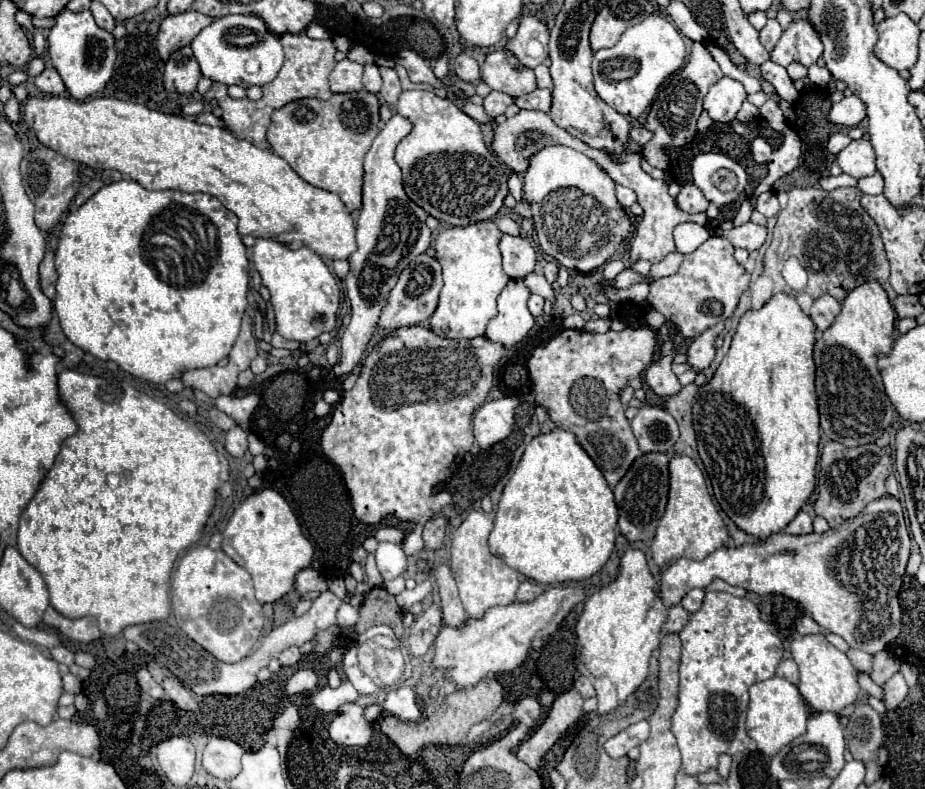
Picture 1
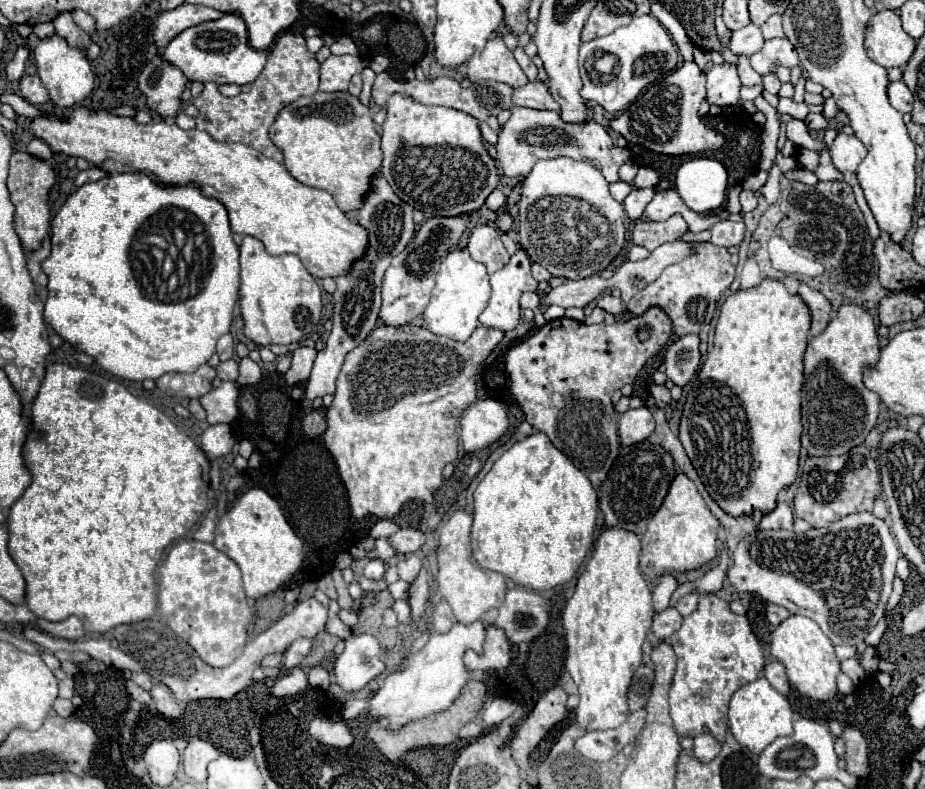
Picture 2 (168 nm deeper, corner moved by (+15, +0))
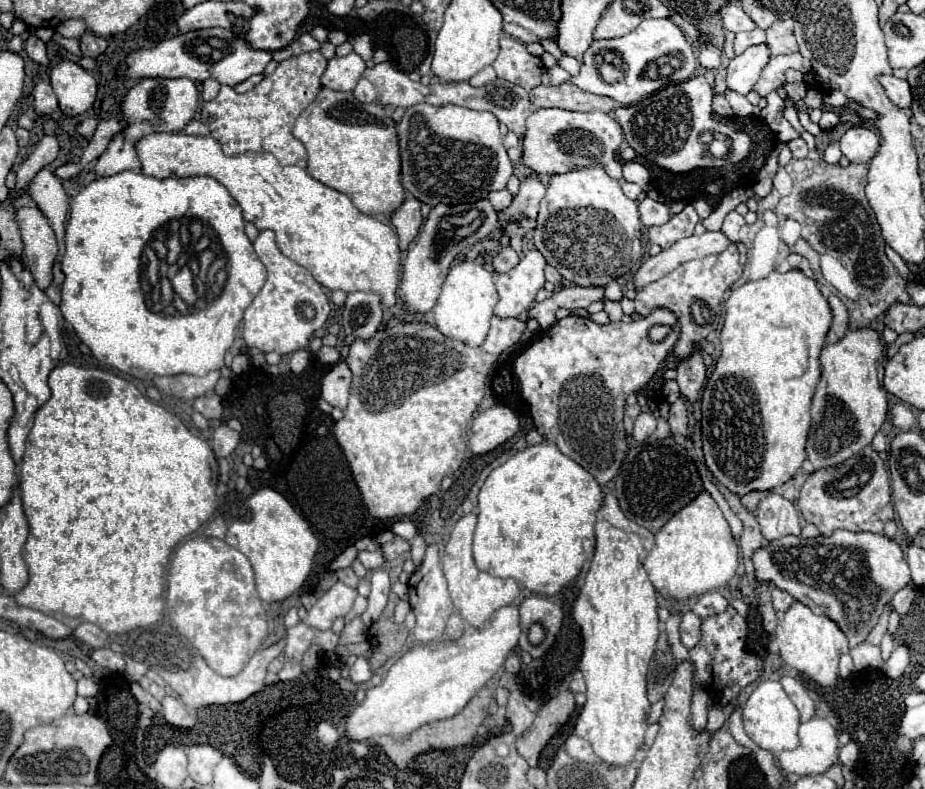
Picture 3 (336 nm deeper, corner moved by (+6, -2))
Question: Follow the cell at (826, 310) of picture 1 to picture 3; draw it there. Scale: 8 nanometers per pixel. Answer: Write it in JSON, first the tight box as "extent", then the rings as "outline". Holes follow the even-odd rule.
{"extent":[826,296,850,344],"outline":[[[830,296],[828,304],[832,308],[834,318],[832,318],[832,328],[830,328],[828,336],[826,336],[826,344],[834,344],[848,332],[848,324],[850,322],[848,322],[848,310],[846,310],[844,302],[838,296]]]}

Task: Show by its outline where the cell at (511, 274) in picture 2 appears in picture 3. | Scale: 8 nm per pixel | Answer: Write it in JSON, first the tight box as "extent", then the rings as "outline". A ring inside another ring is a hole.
{"extent":[494,250,546,318],"outline":[[[530,250],[516,268],[496,276],[494,284],[500,300],[494,314],[500,318],[518,318],[534,302],[536,292],[544,288],[544,266],[546,260],[538,250]]]}

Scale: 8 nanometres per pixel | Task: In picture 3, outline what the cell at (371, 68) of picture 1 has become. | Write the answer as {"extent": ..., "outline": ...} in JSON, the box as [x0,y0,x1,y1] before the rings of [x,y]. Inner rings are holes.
{"extent":[354,78,376,102],"outline":[[[360,78],[360,82],[356,84],[356,88],[354,88],[354,96],[360,100],[360,102],[376,102],[376,88],[374,88],[374,84],[370,82],[370,80],[366,80],[366,78]]]}

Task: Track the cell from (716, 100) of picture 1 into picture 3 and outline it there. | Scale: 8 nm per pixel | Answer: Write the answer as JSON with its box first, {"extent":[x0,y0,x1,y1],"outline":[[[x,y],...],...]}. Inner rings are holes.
{"extent":[728,44,770,94],"outline":[[[768,44],[762,46],[750,46],[744,54],[732,58],[728,62],[728,88],[740,92],[740,94],[748,94],[752,90],[752,86],[756,84],[756,80],[760,78],[764,66],[770,60],[770,52],[768,52]]]}

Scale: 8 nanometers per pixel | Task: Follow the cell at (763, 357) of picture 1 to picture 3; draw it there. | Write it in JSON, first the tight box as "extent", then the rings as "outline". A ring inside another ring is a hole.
{"extent":[702,270,832,496],"outline":[[[774,270],[774,272],[770,272],[770,276],[766,276],[762,280],[750,280],[746,284],[734,288],[730,298],[726,300],[726,316],[724,316],[724,326],[720,332],[722,352],[716,362],[714,374],[708,378],[704,398],[702,398],[702,444],[704,444],[706,466],[736,496],[744,496],[752,490],[770,490],[774,486],[788,482],[796,474],[796,470],[802,466],[802,462],[806,460],[804,448],[806,448],[806,438],[808,438],[808,430],[810,430],[810,402],[812,402],[816,384],[822,374],[818,356],[820,356],[820,350],[824,348],[824,340],[830,330],[830,322],[832,322],[832,314],[830,314],[828,300],[822,296],[820,288],[816,286],[816,280],[808,278],[802,270],[788,270],[784,274]]]}

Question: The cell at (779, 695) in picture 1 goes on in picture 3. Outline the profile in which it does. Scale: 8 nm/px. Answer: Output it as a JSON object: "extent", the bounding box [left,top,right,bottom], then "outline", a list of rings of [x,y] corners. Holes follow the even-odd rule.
{"extent":[742,680,800,754],"outline":[[[764,680],[760,682],[754,692],[748,696],[746,704],[742,706],[742,718],[744,718],[744,730],[746,734],[764,750],[770,750],[774,754],[780,754],[784,750],[790,750],[798,746],[798,726],[800,726],[800,714],[788,694],[784,692],[780,682]]]}

